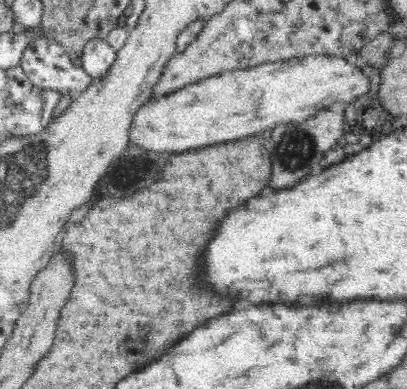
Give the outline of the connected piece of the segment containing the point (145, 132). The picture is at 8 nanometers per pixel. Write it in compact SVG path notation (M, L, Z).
M323 54L305 56L304 58L279 63L265 63L258 66L223 72L200 80L181 88L174 94L161 96L160 99L148 101L141 106L134 116L129 138L133 144L143 148L148 153L183 153L191 152L200 146L225 144L229 141L243 141L253 137L257 132L273 130L278 125L297 123L306 120L311 115L333 106L335 102L357 100L371 92L371 78L355 64L353 57L325 56Z

